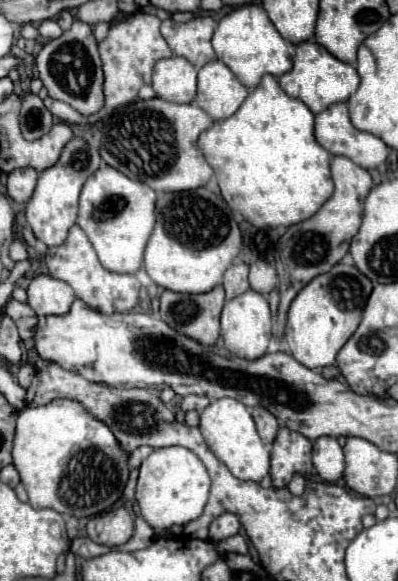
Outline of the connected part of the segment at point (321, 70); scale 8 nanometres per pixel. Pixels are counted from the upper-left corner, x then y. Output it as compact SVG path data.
M304 41L296 47L294 67L288 73L284 73L282 77L278 77L278 83L290 97L300 99L302 103L308 105L308 109L314 115L318 115L318 113L322 113L322 109L330 107L332 103L348 101L348 97L358 89L360 77L358 77L356 67L352 67L344 61L338 61L316 41Z

